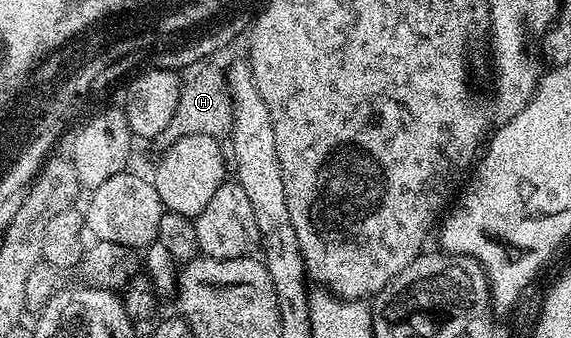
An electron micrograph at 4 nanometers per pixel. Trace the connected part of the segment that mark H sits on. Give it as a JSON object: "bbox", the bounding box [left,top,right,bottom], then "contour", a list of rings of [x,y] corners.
{"bbox":[161,59,234,143],"contour":[[[206,59],[193,62],[181,69],[179,78],[179,98],[177,111],[169,119],[169,127],[161,134],[164,142],[170,143],[189,135],[209,135],[219,139],[230,134],[234,123],[234,104],[231,102],[230,89],[227,86],[227,74],[224,66],[214,65],[214,60]]]}

